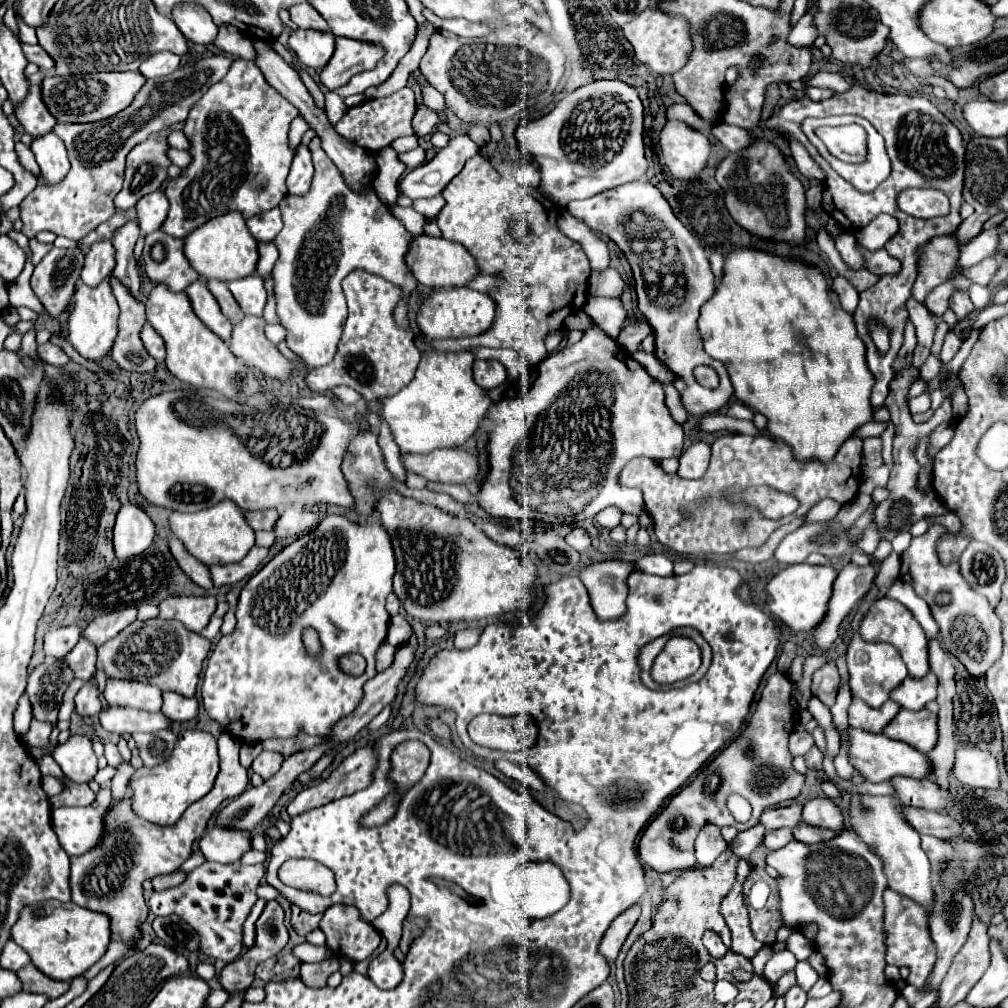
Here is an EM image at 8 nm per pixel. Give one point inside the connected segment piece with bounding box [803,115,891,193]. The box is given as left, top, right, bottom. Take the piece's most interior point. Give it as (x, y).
(867, 176)

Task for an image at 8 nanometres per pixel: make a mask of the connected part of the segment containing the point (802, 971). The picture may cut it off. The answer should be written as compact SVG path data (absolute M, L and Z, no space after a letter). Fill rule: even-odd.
M799 961L797 967L795 967L795 973L797 973L799 985L801 985L805 991L809 991L809 989L815 985L815 981L817 981L817 971L811 967L809 961Z

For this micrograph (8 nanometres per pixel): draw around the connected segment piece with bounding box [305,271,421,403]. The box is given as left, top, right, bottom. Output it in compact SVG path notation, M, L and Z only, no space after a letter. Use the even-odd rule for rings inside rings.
M353 271L347 275L343 291L349 305L349 317L345 321L335 361L319 369L309 369L305 381L313 391L329 391L333 387L347 385L367 403L391 397L411 383L421 359L413 345L413 331L399 329L393 321L393 307L401 299L401 291L383 277L375 277L367 271Z

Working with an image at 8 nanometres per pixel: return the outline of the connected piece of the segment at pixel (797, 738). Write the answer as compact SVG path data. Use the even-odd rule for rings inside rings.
M801 725L795 727L795 731L793 731L791 737L789 737L789 751L791 751L791 755L793 755L793 757L805 755L813 745L815 745L815 743L813 743L811 733L805 733Z

